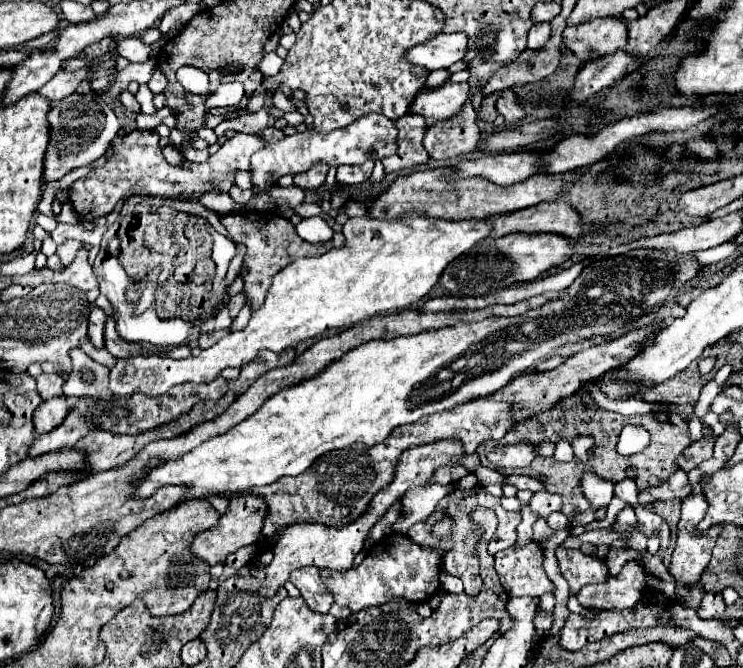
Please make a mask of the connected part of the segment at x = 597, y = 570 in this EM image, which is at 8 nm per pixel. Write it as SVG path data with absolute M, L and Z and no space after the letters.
M562 549L556 551L558 567L564 579L570 585L570 593L576 595L588 583L602 583L608 577L608 567L604 561L598 561L590 555L584 555L578 549Z

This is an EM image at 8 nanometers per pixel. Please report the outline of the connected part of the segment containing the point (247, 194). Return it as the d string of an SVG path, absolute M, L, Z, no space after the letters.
M234 185L229 191L230 197L239 204L246 204L254 195L251 189L241 189L240 187Z

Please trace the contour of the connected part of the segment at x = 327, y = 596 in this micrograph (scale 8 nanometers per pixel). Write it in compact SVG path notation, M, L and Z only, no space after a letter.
M312 567L296 569L296 571L290 575L290 581L292 581L294 587L300 591L302 599L306 601L306 605L308 605L312 611L328 613L328 609L330 609L332 603L334 603L334 597L332 597L332 593L328 593L328 589L322 585L320 573L318 573L316 567L314 567L314 569L312 569Z

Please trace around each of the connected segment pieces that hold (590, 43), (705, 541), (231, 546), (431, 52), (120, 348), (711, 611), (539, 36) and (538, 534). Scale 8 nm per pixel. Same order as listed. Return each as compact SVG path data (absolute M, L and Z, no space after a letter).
M614 17L590 19L576 27L566 27L562 37L582 63L614 55L616 51L628 51L626 23Z
M696 495L696 497L686 497L682 501L682 517L678 521L678 529L676 529L676 545L674 545L674 553L672 553L672 559L670 559L670 565L668 565L668 573L676 579L676 583L680 585L694 585L700 581L700 575L702 571L706 569L708 561L710 561L710 553L712 553L712 547L720 535L720 527L712 527L704 533L698 533L696 531L696 525L698 521L702 521L706 515L706 499L704 495Z
M240 495L240 497L232 497L228 503L228 511L220 517L218 525L200 533L198 537L194 537L192 541L192 553L200 559L204 559L208 565L216 565L216 563L224 563L228 553L234 553L240 547L246 547L250 543L256 543L260 539L260 531L264 525L264 517L266 517L266 501L260 495Z
M440 33L438 37L426 41L424 45L416 45L406 51L410 63L426 67L428 71L434 69L448 69L452 63L462 61L468 49L468 41L464 33Z
M108 315L108 319L106 319L106 327L104 327L104 343L106 343L106 349L108 349L114 357L118 357L118 359L138 355L138 351L140 351L140 345L130 345L128 341L122 341L122 339L120 339L120 335L116 333L112 315Z
M706 593L702 597L700 607L698 607L698 617L702 617L702 619L714 619L716 615L724 613L724 609L726 609L726 603L724 603L724 599L722 599L720 593Z
M536 23L528 33L528 49L542 49L550 39L550 23Z
M538 519L536 523L534 523L534 539L538 541L538 543L546 543L546 539L550 537L554 533L554 529L550 529L548 527L548 523L546 523L546 519Z

